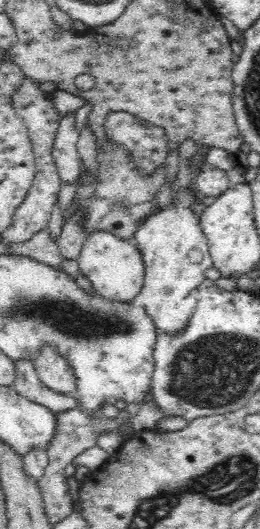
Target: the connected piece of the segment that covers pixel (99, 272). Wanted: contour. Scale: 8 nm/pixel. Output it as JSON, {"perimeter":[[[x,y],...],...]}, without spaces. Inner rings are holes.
{"perimeter":[[[104,231],[87,235],[79,259],[78,269],[92,283],[94,293],[103,301],[131,303],[144,285],[144,262],[136,245],[124,243],[119,237]]]}

